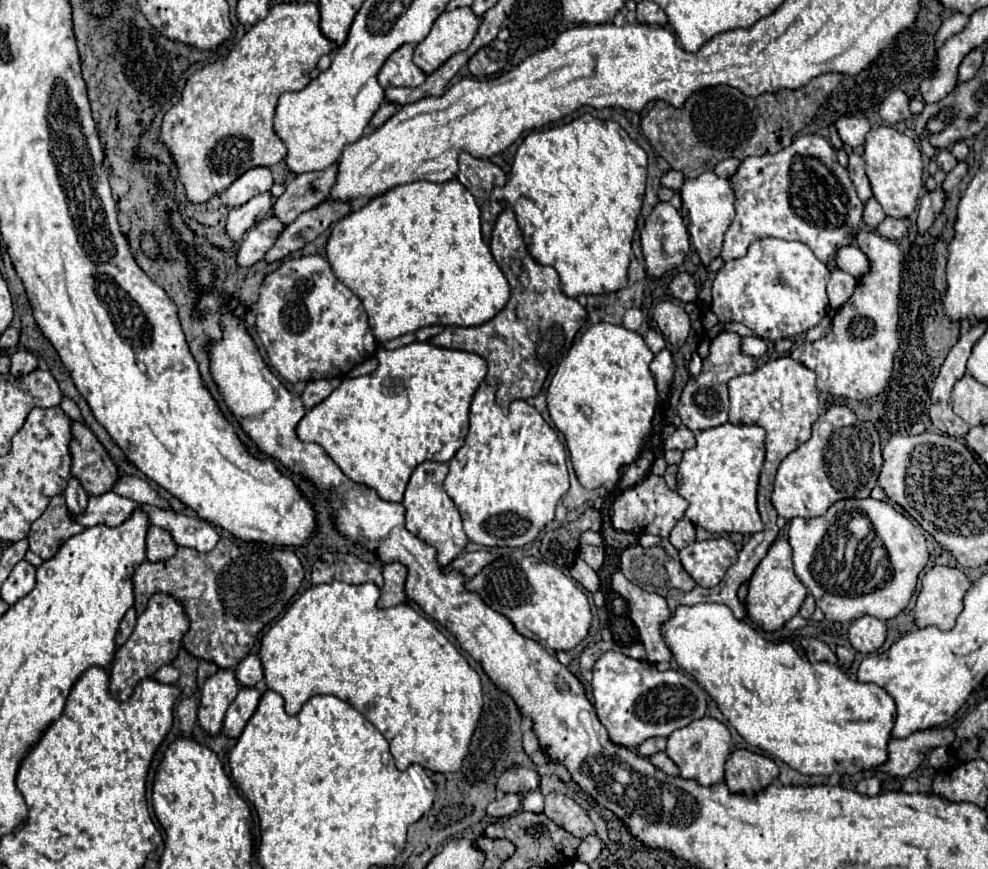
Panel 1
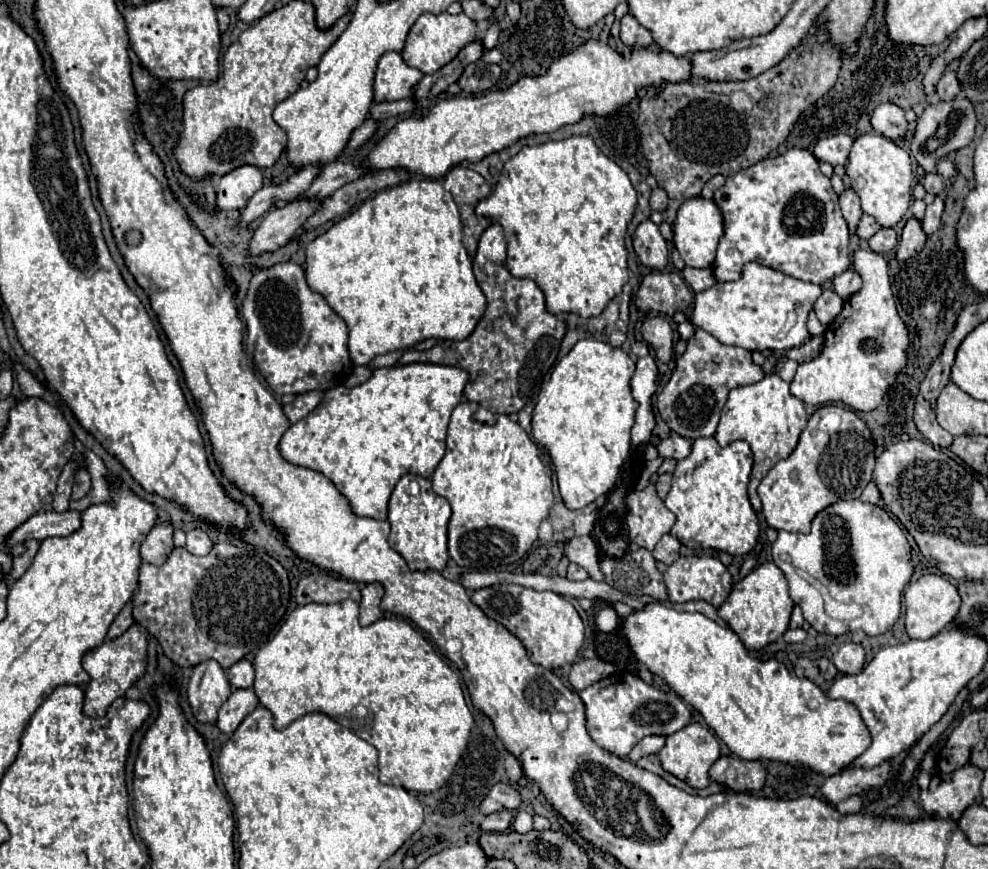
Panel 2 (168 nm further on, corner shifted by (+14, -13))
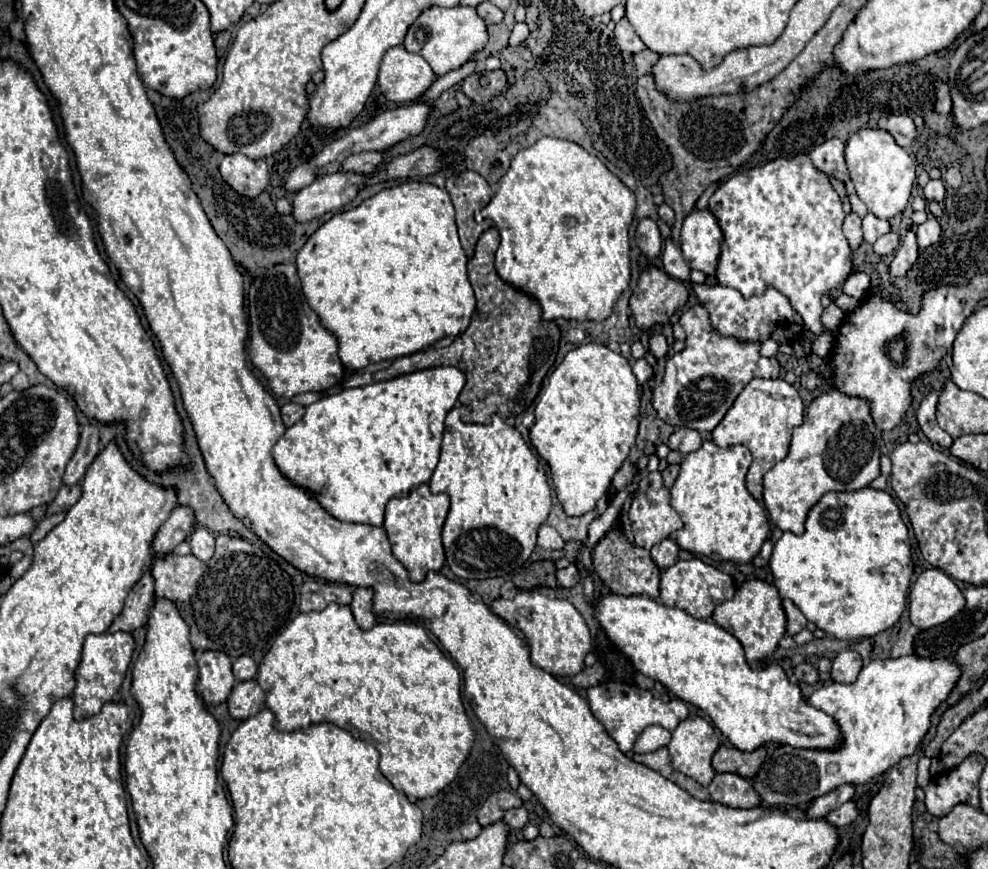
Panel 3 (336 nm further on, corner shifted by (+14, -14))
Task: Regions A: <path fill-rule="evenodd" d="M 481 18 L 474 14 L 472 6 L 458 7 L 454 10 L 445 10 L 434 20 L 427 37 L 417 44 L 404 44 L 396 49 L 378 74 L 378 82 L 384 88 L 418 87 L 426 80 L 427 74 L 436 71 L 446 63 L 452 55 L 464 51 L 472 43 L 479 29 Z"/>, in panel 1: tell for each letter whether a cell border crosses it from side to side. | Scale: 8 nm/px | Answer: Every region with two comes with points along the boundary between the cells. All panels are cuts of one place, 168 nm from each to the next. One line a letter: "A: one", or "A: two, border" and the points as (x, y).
A: two, border (415, 44), (412, 60), (427, 73)

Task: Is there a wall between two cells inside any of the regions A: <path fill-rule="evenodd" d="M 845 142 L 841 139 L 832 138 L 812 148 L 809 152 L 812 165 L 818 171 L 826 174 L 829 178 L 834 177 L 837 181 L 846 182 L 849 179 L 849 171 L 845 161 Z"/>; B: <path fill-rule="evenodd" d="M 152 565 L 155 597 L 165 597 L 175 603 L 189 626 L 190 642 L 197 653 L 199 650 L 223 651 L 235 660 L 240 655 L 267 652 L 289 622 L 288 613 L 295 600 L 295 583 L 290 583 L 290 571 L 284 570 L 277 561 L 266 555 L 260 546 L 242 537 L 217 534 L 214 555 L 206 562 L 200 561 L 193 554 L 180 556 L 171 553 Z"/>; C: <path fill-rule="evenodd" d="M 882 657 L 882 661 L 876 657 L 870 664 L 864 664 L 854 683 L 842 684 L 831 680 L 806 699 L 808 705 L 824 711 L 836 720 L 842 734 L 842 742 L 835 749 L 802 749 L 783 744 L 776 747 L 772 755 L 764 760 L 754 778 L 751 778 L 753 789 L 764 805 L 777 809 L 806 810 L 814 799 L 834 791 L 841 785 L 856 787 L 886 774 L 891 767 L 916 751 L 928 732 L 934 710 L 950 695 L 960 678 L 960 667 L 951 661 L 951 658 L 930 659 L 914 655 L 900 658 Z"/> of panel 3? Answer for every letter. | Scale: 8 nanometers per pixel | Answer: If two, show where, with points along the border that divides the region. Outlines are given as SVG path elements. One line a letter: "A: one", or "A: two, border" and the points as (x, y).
A: one
B: one
C: one

